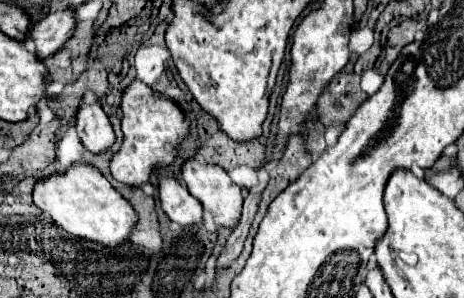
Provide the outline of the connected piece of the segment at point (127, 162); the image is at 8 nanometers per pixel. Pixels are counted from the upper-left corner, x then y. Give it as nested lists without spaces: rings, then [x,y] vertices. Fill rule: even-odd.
[[[134,79],[124,89],[120,109],[122,109],[124,141],[122,141],[118,153],[114,153],[110,159],[110,171],[116,181],[128,183],[128,185],[142,185],[142,183],[150,181],[150,173],[154,173],[156,169],[174,161],[174,153],[166,153],[164,145],[170,143],[172,147],[178,147],[178,143],[184,139],[190,123],[184,119],[184,113],[180,111],[180,107],[174,101],[170,101],[166,95],[154,91],[140,79]]]

